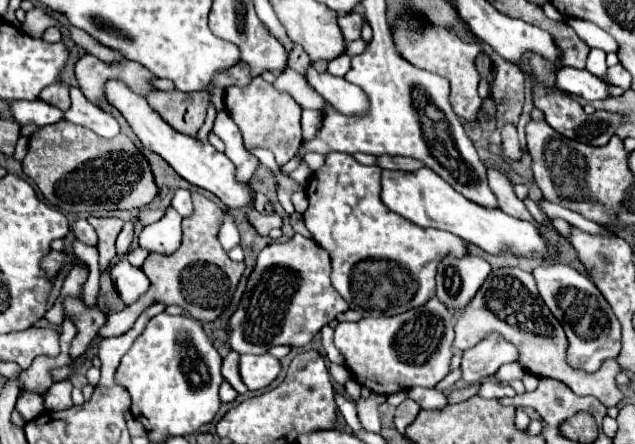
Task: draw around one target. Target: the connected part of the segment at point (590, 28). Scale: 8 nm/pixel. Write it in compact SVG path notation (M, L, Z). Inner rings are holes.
M569 20L569 26L577 32L577 36L581 38L581 40L585 40L591 48L601 48L601 50L605 50L605 52L617 52L619 50L619 46L617 46L617 42L605 32L605 30L601 30L599 26L595 26L595 24L591 24L591 22L587 22L587 20Z

